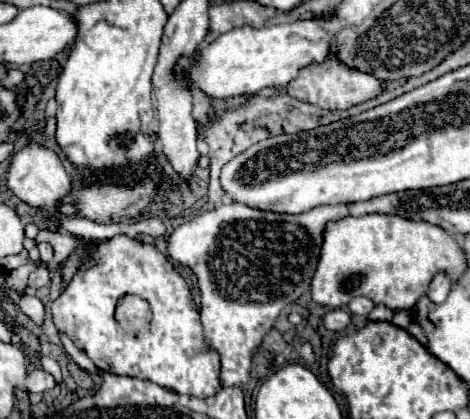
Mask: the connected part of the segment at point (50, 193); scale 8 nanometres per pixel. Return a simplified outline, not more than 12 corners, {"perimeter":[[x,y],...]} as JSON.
{"perimeter":[[43,144],[13,154],[7,186],[49,210],[71,192],[59,154]]}

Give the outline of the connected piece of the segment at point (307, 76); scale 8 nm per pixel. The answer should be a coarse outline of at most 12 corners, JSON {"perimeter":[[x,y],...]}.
{"perimeter":[[337,58],[301,68],[289,96],[333,112],[379,96],[383,80]]}

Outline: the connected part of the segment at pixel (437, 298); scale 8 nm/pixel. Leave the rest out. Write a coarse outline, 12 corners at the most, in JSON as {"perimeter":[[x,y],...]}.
{"perimeter":[[445,272],[431,280],[427,296],[441,304],[447,298],[451,280]]}

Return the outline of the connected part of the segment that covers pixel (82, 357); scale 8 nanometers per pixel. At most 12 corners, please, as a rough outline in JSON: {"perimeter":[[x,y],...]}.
{"perimeter":[[61,334],[61,344],[67,354],[83,370],[99,372],[97,366],[87,358],[85,352],[77,350],[65,334]]}

